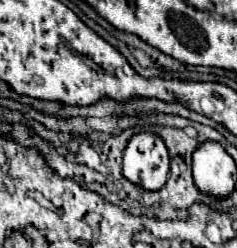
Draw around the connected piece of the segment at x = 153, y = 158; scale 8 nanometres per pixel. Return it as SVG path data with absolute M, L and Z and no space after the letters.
M151 132L133 134L123 150L123 176L145 190L163 188L169 172L165 142Z

